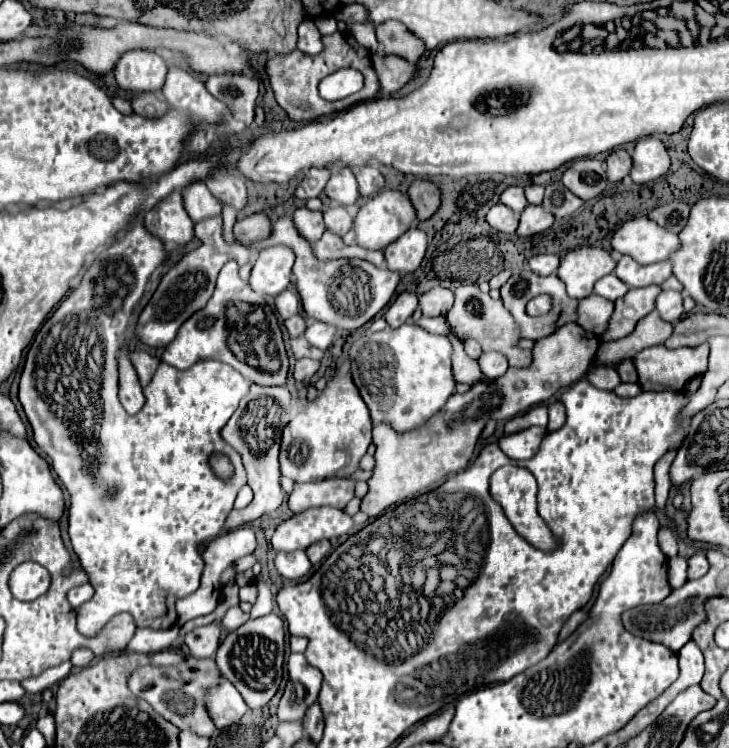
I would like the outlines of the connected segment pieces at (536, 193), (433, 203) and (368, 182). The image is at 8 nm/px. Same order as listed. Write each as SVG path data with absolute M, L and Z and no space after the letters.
M527 185L527 187L525 187L525 197L527 197L527 201L529 201L531 205L541 205L543 193L545 193L545 189L543 189L541 185Z
M415 179L407 191L413 207L417 209L417 221L429 219L437 207L439 207L439 189L425 181L425 179Z
M363 167L361 171L357 171L355 177L359 183L359 193L365 199L371 199L385 189L385 177L375 167Z

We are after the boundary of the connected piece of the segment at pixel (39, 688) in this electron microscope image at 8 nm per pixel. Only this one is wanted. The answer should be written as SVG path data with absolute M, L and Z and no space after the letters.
M65 661L53 669L47 669L45 673L41 673L37 677L29 677L29 679L21 681L21 685L25 687L27 693L43 693L45 689L49 689L49 687L57 685L61 679L65 679L71 673L71 669L73 669L71 661Z

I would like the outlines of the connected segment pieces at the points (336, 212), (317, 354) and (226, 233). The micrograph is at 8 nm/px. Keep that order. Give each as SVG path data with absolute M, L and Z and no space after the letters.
M329 207L323 213L323 217L325 217L325 227L337 237L343 237L353 225L351 213L347 209L341 209L341 207Z
M297 337L297 339L291 339L291 351L295 353L297 359L301 357L311 357L311 359L321 359L323 357L323 351L317 349L317 347L311 347L309 341L305 341L305 337Z
M223 205L223 237L225 237L225 241L229 243L229 245L233 245L233 243L239 243L237 239L235 239L235 235L233 235L233 220L236 220L236 211L233 207L229 205Z

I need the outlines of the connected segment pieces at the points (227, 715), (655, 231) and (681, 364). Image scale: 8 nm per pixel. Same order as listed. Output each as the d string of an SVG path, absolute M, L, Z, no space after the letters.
M223 679L215 689L209 689L207 709L217 729L227 729L231 725L239 725L241 717L247 711L247 705L241 693L229 681Z
M637 217L623 223L613 239L611 245L621 255L631 255L637 263L657 263L669 261L671 255L681 247L681 241L675 233L661 229L647 217Z
M703 343L699 347L679 347L679 349L667 349L665 345L655 345L639 351L633 357L635 369L639 373L639 385L641 389L677 389L681 391L685 383L697 375L703 375L707 371L707 355L709 355L709 345Z

